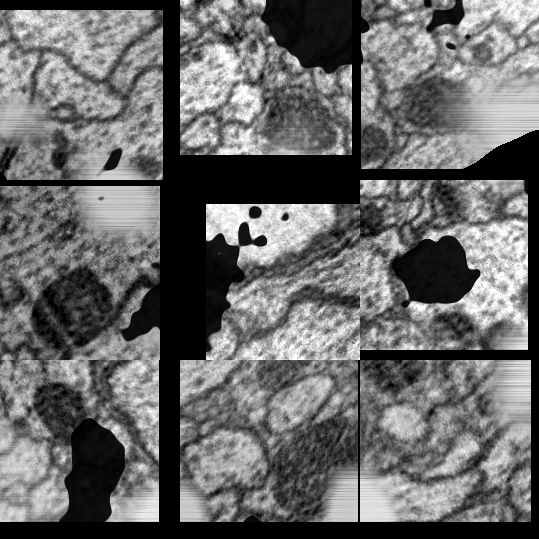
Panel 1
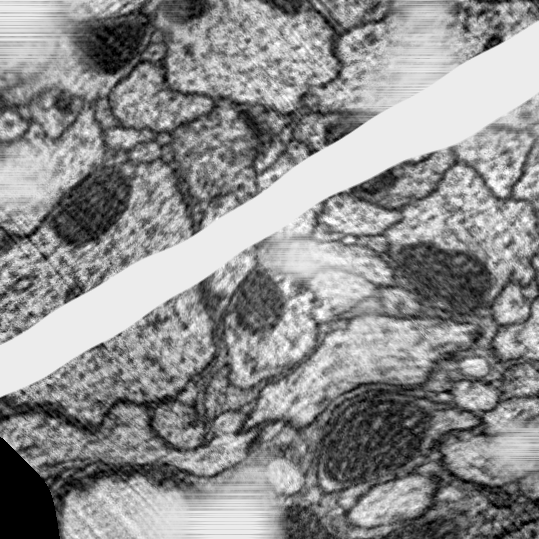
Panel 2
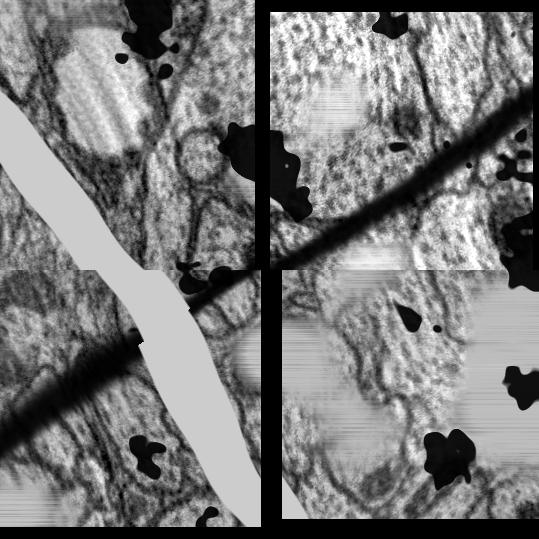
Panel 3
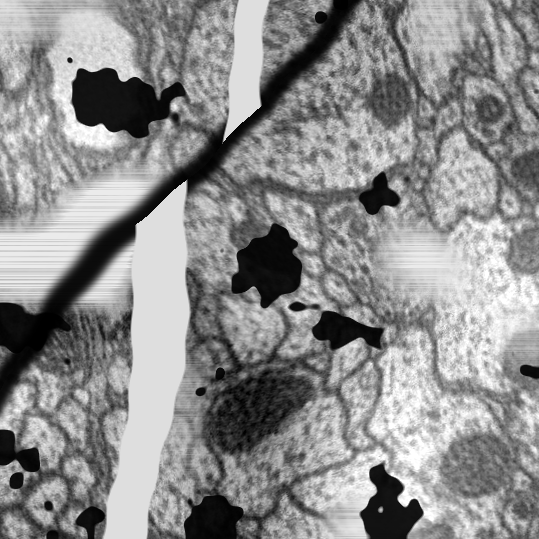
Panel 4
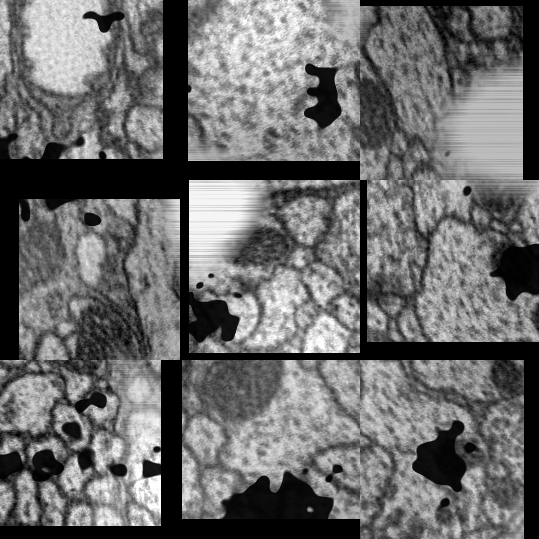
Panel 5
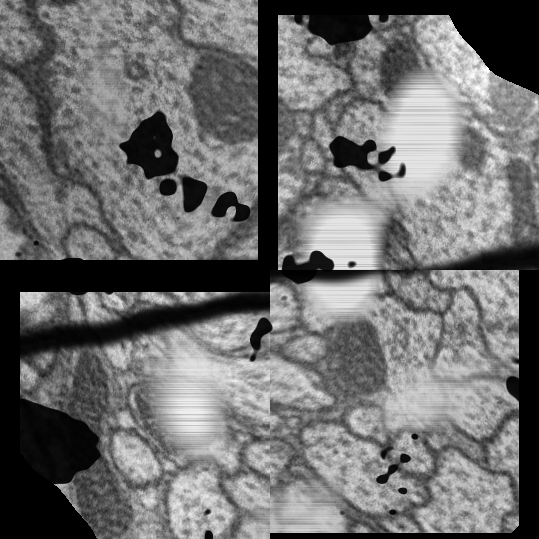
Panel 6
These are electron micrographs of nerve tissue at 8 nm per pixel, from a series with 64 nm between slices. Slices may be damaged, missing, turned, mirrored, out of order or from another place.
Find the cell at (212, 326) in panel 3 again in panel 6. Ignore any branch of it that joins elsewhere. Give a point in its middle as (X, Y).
(310, 347)

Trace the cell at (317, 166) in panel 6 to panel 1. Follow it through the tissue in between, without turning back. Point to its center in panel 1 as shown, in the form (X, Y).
(23, 357)

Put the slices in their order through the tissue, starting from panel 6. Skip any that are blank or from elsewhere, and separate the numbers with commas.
6, 2, 1, 5, 4, 3

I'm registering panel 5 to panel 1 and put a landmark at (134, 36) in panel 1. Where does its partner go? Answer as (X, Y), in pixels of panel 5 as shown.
(326, 398)

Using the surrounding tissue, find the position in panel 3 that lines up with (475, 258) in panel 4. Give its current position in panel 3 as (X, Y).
(458, 241)

